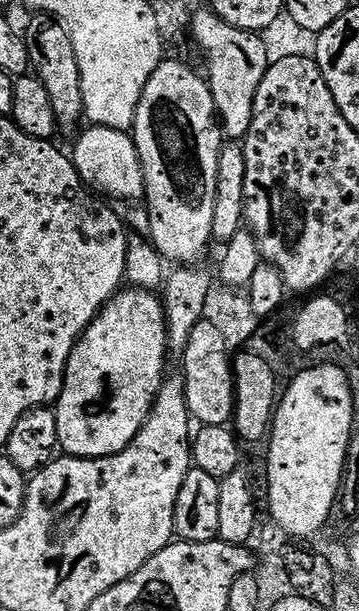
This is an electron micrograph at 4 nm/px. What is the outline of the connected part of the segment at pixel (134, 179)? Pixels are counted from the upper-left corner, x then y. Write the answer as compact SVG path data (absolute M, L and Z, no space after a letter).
M100 123L89 126L89 129L74 142L71 159L82 181L94 193L105 198L114 196L117 200L138 199L140 201L145 195L147 168L143 163L143 157L137 153L136 139L130 133L128 136L120 130L120 127Z

